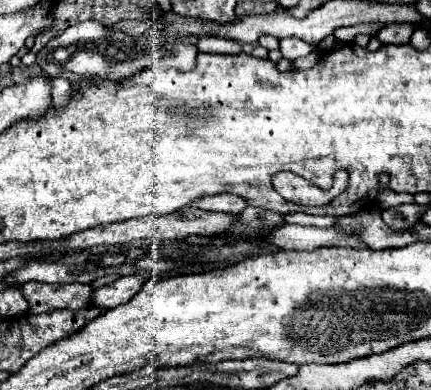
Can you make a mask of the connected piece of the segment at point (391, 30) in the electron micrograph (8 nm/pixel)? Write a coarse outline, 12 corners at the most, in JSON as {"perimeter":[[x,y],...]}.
{"perimeter":[[411,22],[387,24],[377,30],[383,44],[407,44],[415,26]]}

